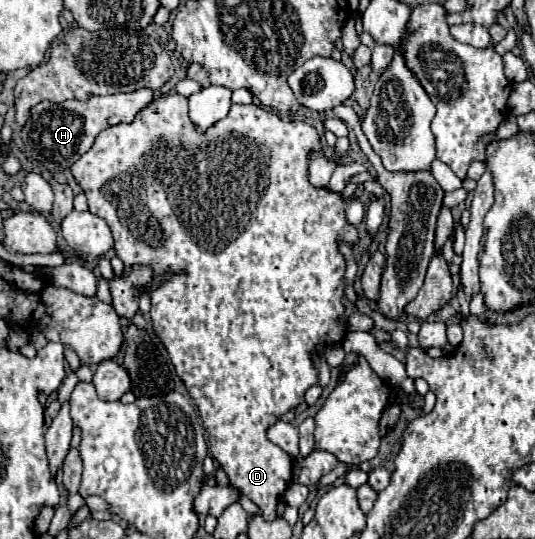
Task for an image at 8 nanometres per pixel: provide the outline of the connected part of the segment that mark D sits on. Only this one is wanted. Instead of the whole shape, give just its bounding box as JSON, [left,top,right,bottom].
[70,93,358,521]

